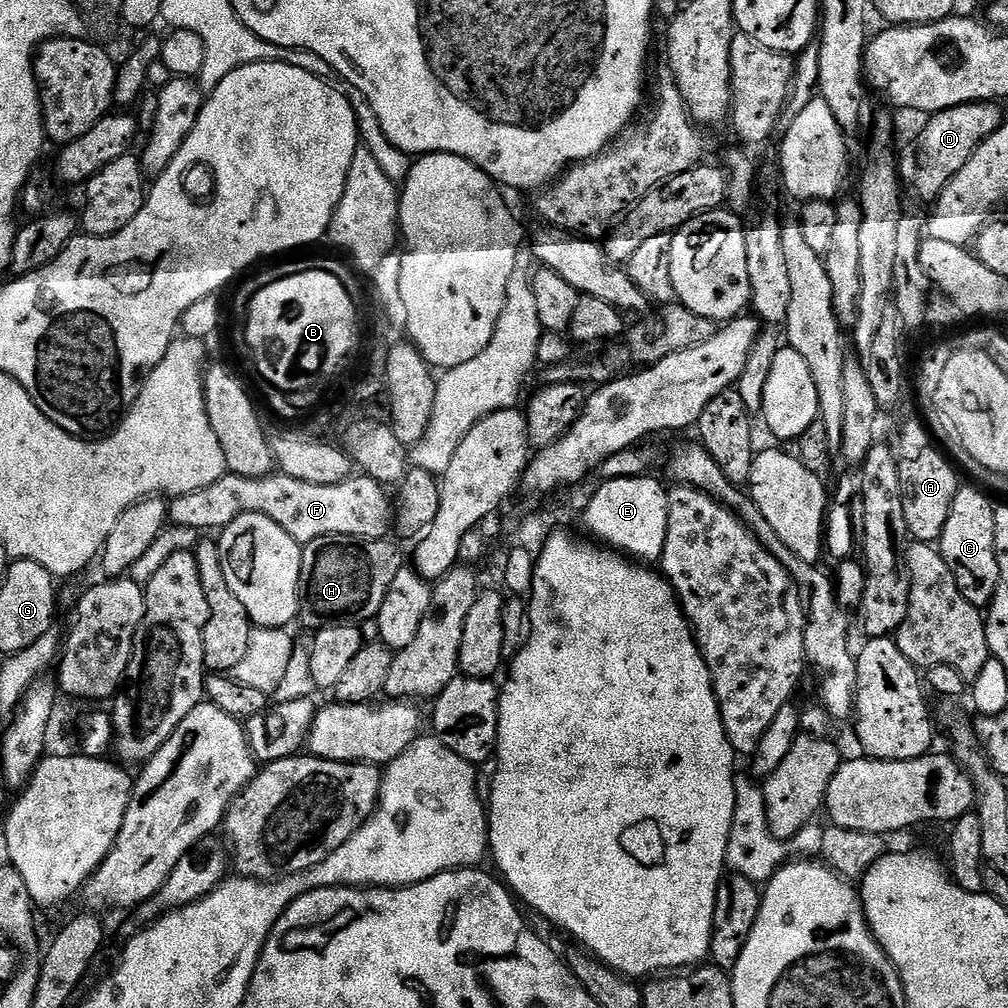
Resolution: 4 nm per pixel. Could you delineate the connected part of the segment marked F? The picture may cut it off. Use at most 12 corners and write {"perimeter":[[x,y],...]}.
{"perimeter":[[226,474],[171,497],[180,528],[223,530],[266,514],[302,546],[380,540],[394,518],[363,474],[314,486]]}

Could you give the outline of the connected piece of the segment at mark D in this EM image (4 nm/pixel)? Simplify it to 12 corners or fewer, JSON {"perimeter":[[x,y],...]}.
{"perimeter":[[983,100],[931,113],[916,196],[931,205],[1006,119]]}

